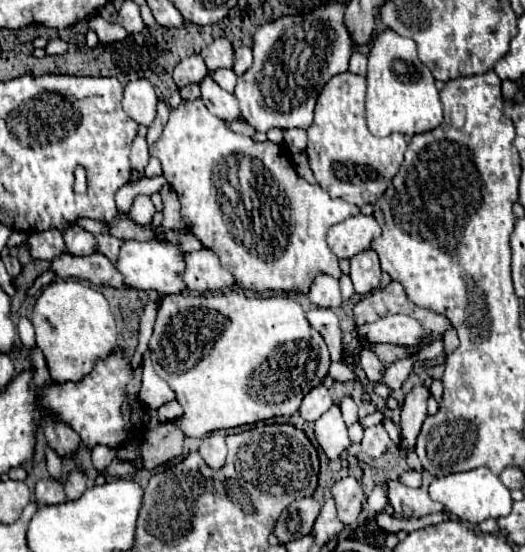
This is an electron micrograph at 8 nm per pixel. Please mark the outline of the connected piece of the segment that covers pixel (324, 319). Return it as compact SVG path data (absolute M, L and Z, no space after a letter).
M313 307L307 313L306 317L316 329L320 331L320 335L326 339L330 357L334 361L342 359L342 341L340 341L340 325L338 325L338 317L330 311L330 309Z

